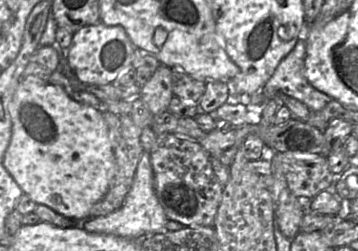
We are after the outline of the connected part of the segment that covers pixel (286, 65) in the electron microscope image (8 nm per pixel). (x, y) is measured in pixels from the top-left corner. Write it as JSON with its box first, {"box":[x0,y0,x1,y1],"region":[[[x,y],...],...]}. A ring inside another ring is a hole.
{"box":[261,21,332,112],"region":[[[304,21],[299,33],[299,39],[294,48],[279,62],[273,75],[262,88],[261,94],[268,101],[277,93],[283,93],[289,97],[295,98],[306,105],[311,112],[322,110],[332,99],[327,94],[314,88],[304,76],[305,63],[305,40],[309,32],[309,25]]]}

